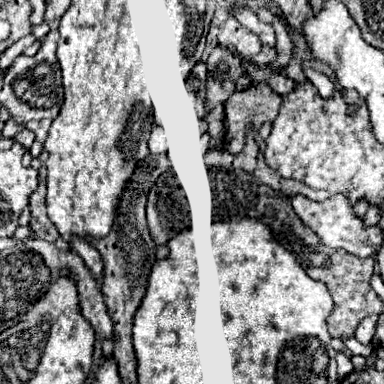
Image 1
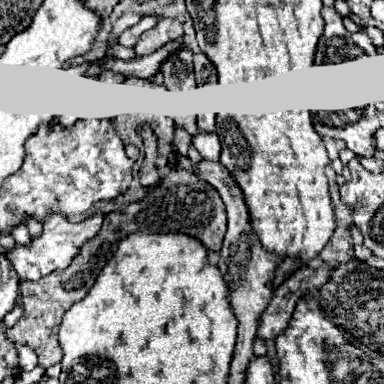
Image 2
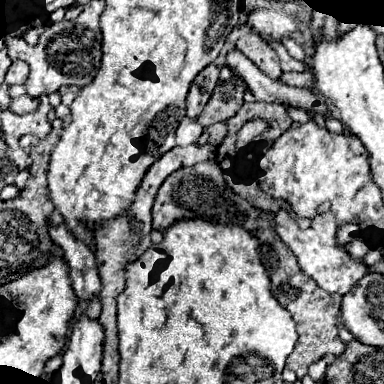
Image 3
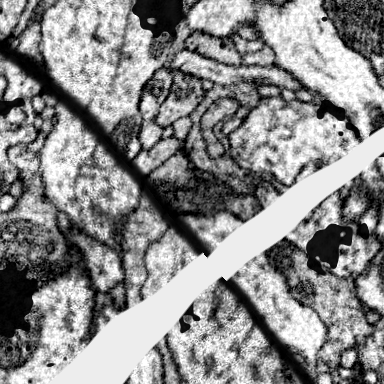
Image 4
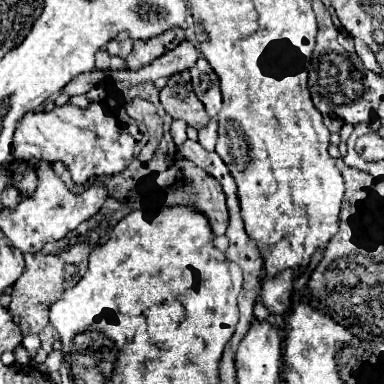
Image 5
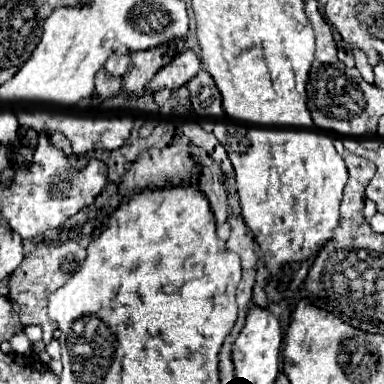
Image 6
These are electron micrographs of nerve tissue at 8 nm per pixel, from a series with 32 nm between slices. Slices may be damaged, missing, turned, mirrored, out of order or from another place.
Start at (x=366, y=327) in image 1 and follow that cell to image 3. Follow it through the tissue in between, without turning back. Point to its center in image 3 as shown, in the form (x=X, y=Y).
(x=318, y=370)

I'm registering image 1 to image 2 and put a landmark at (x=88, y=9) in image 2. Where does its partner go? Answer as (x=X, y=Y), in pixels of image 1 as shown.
(x=308, y=15)

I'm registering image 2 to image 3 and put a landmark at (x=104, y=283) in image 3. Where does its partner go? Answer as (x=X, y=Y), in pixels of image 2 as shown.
(x=255, y=313)

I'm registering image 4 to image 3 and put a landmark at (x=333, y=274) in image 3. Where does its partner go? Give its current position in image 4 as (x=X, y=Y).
(x=343, y=262)

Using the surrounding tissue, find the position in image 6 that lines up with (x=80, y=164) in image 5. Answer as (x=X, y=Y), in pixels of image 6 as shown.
(x=80, y=141)

